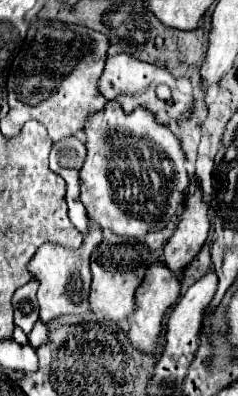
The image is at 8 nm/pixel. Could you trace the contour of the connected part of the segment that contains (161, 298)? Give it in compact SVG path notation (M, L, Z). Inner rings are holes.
M153 259L151 267L147 269L147 275L141 283L141 287L137 289L137 311L131 315L131 331L129 331L129 339L131 343L145 355L155 355L155 345L159 343L159 335L163 329L163 317L167 313L169 307L173 307L173 303L177 303L179 299L179 281L177 277L163 265L161 259Z

